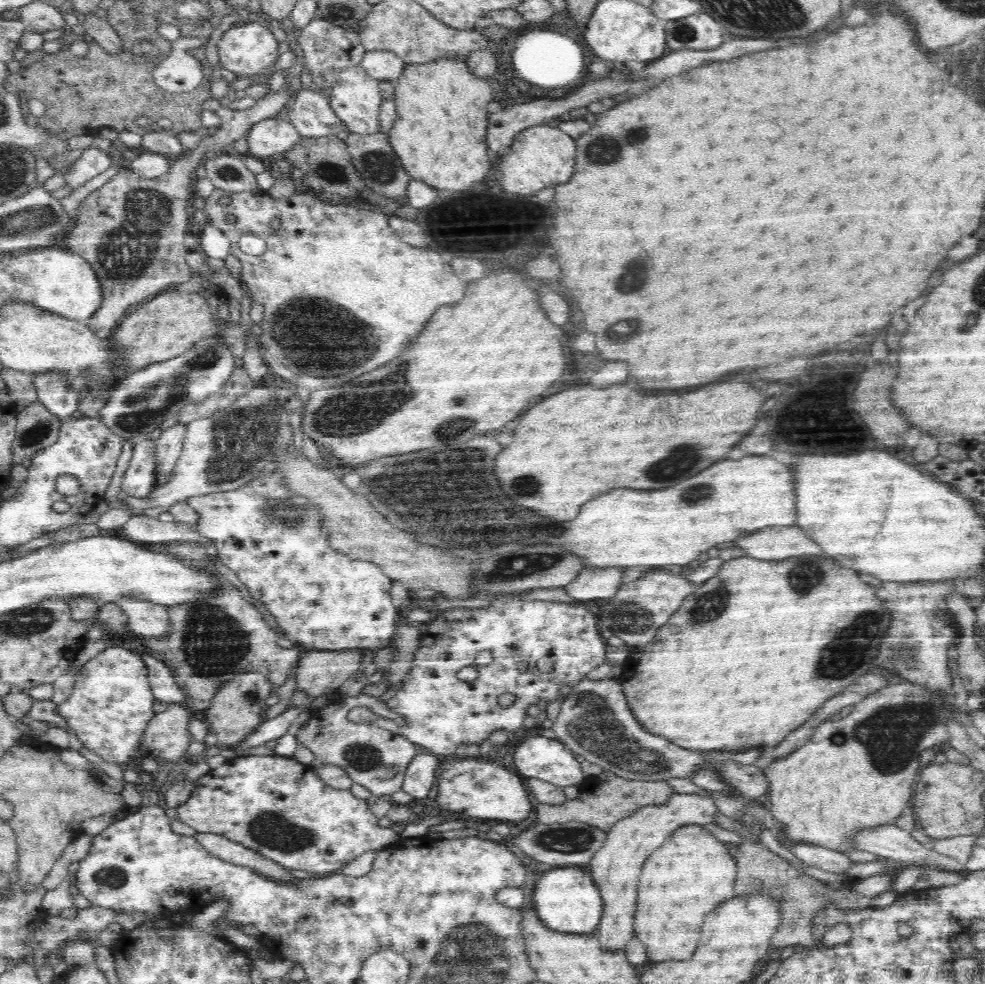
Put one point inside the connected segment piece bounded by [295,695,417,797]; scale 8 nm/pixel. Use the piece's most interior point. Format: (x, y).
(376, 758)

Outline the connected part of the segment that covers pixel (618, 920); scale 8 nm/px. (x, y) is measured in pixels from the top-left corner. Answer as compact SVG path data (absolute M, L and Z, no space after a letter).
M674 793L665 804L640 808L631 816L616 822L606 841L588 864L592 881L600 891L603 900L603 911L597 926L597 935L600 945L608 950L625 950L634 937L634 912L636 912L636 888L640 880L644 862L656 848L684 825L715 824L716 814L719 813L716 802L711 796L703 794Z

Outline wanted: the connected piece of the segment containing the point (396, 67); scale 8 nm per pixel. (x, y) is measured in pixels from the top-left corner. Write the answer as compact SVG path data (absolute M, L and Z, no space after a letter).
M373 50L364 53L360 65L378 81L395 82L402 74L406 63L390 50Z

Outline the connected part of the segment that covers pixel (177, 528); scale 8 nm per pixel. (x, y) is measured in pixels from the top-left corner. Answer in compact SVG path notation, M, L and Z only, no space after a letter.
M134 515L120 526L118 536L133 543L197 542L210 544L211 540L202 536L186 522L174 521L168 517L153 518Z

